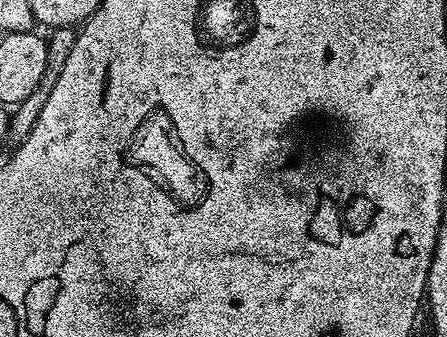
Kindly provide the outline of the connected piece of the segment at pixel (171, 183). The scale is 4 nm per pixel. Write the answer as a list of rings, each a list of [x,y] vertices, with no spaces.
[[[150,106],[135,124],[135,132],[131,132],[129,140],[125,140],[118,160],[124,168],[129,162],[135,162],[137,168],[143,168],[143,172],[151,172],[161,186],[162,199],[179,200],[185,198],[185,190],[189,190],[189,210],[199,208],[201,192],[207,184],[207,174],[193,156],[181,156],[179,139],[173,129],[173,118],[167,110],[157,110],[155,106]]]

